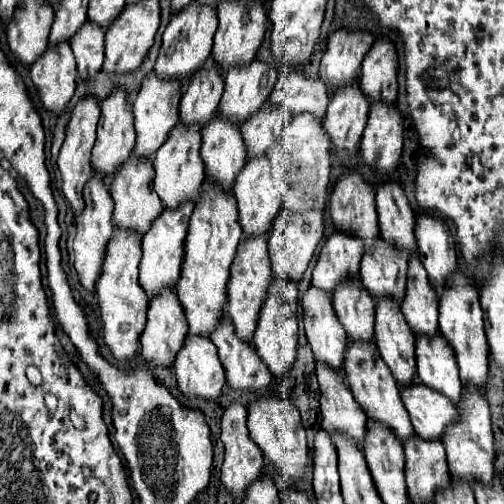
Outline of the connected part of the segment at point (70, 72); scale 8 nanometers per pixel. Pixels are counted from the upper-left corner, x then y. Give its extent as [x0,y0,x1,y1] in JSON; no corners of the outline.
[31,42,77,114]

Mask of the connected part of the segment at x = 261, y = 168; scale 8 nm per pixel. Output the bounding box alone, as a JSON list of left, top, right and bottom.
[233,156,283,236]

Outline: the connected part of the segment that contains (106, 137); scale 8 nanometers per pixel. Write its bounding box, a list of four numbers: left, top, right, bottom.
[91,88,135,180]

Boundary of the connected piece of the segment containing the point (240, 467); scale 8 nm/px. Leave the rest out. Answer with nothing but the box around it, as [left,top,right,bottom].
[221,402,263,500]

